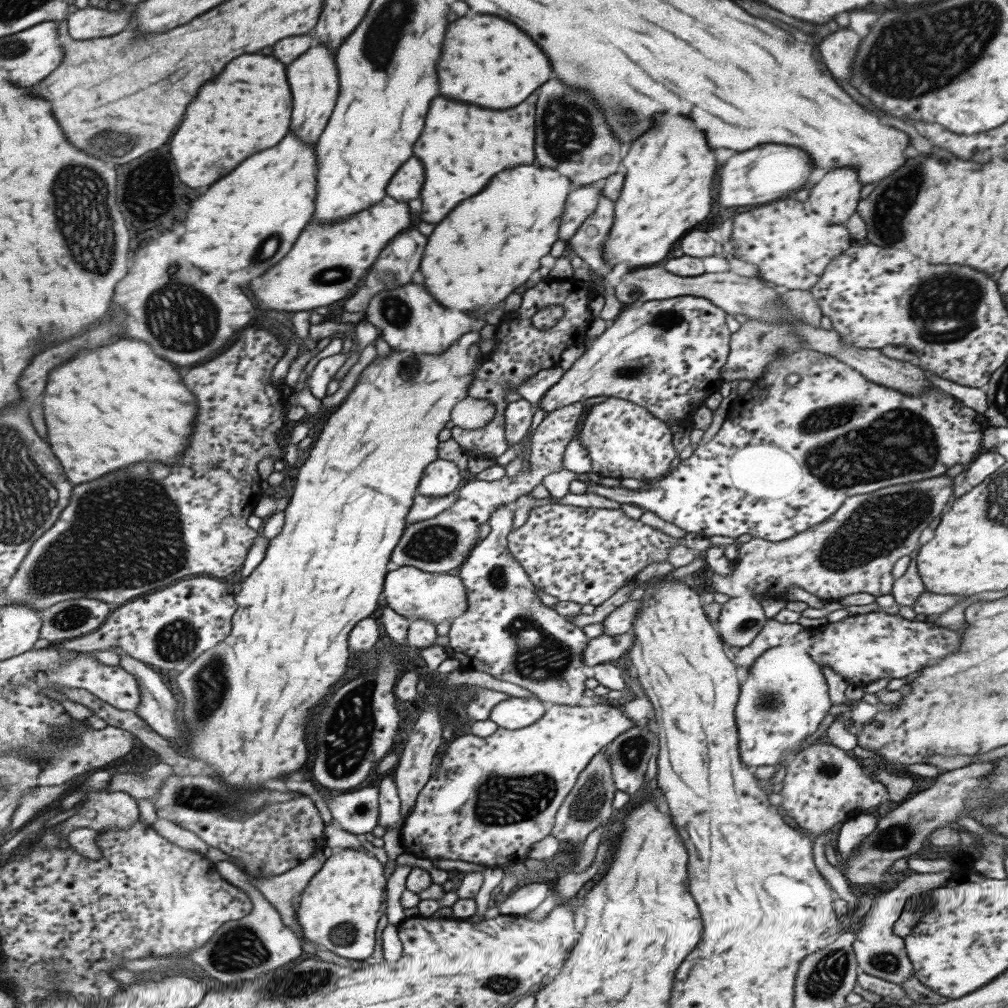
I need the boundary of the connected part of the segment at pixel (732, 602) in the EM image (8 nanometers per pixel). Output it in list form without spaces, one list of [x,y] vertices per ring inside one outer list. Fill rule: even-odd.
[[[730,598],[720,606],[716,621],[717,635],[727,646],[747,646],[765,621],[767,618],[763,615],[758,599]]]

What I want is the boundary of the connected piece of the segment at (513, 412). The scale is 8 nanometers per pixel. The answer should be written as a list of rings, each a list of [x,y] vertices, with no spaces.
[[[520,399],[506,404],[503,410],[503,430],[507,439],[507,449],[525,436],[532,416],[533,409],[527,400]]]

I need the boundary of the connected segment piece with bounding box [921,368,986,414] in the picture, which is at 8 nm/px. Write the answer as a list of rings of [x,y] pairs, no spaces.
[[[921,369],[923,375],[931,381],[933,386],[939,388],[942,392],[949,394],[959,400],[963,406],[972,408],[975,412],[982,414],[986,409],[986,393],[975,387],[963,386],[961,384],[955,384],[951,380],[945,380],[945,378],[939,378],[935,374],[931,374],[931,370]]]

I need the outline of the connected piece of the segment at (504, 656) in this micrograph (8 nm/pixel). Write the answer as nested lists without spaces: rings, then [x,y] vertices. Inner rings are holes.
[[[503,504],[501,508],[493,510],[487,524],[490,530],[469,551],[465,562],[459,566],[457,575],[465,585],[467,610],[450,622],[448,630],[448,644],[444,653],[449,658],[459,661],[459,671],[479,671],[487,673],[497,680],[505,680],[517,684],[532,692],[543,704],[549,705],[585,705],[583,697],[585,679],[583,673],[583,647],[589,638],[583,634],[581,628],[566,621],[564,616],[557,614],[551,608],[543,605],[535,594],[527,573],[507,550],[506,537],[512,530],[513,507]]]

